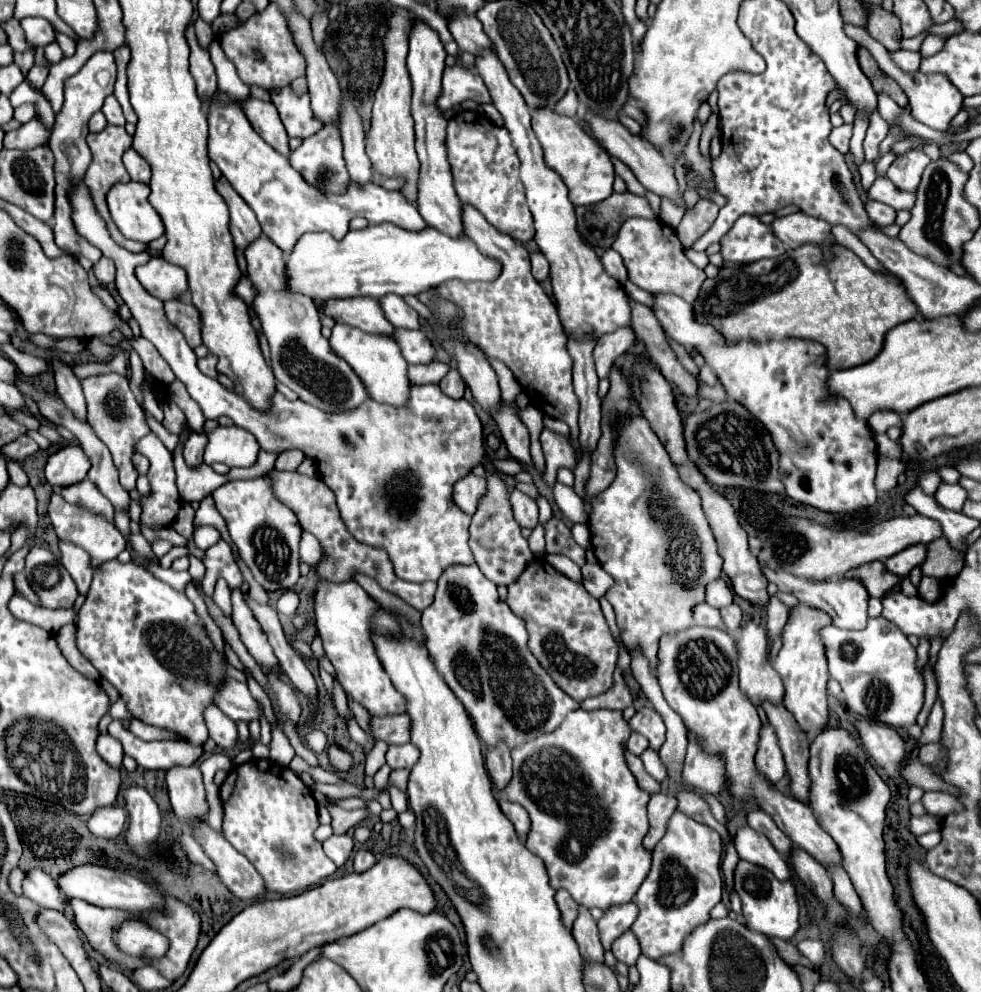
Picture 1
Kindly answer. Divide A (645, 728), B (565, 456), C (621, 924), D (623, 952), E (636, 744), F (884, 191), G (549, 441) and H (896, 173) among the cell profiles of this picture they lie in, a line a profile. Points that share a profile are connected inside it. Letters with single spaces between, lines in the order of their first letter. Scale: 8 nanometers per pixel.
A
B G
C
D
E
F
H

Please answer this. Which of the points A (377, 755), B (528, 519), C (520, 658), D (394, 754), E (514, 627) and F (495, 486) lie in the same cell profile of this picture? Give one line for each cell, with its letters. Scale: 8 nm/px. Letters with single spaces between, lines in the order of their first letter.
A
B
C E
D
F

